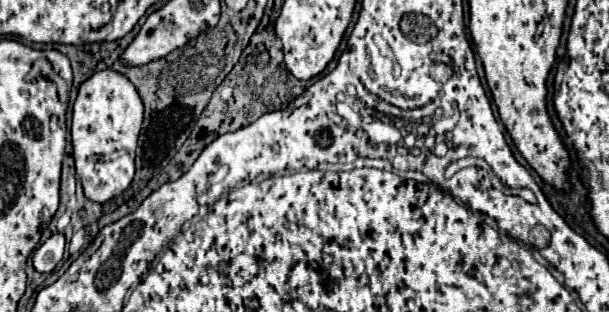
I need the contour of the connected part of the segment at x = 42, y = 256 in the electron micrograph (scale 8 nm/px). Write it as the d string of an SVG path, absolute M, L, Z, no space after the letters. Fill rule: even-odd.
M55 232L51 238L47 238L35 252L33 256L33 266L39 272L51 272L59 260L63 258L63 248L65 248L65 236L61 232Z

